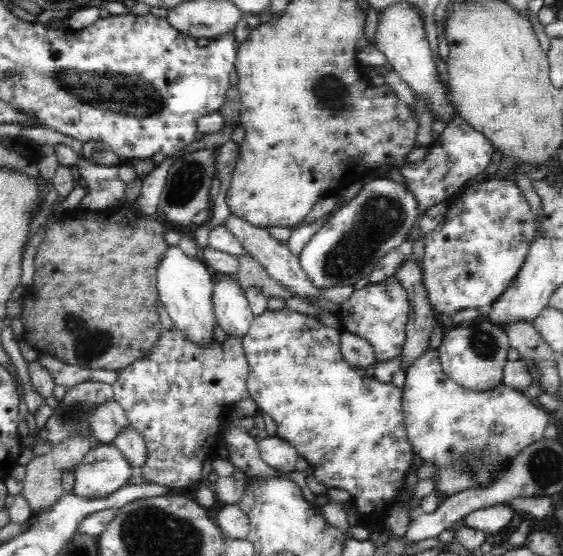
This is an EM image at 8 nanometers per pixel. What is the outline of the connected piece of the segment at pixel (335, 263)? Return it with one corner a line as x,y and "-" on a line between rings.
384,176
366,182
358,196
318,228
298,256
302,271
312,285
325,291
336,286
353,286
367,278
375,265
405,238
421,216
417,198
401,183

